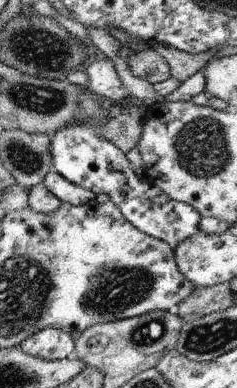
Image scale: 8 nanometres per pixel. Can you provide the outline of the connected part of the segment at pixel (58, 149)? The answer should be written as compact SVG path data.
M74 124L56 130L49 139L51 170L62 179L76 186L82 186L95 195L106 194L122 216L132 223L134 228L154 238L163 240L171 249L180 244L184 238L199 232L198 220L201 216L192 206L168 198L159 188L145 180L139 181L130 169L128 160L119 148L106 138L100 138L98 130L86 124Z

